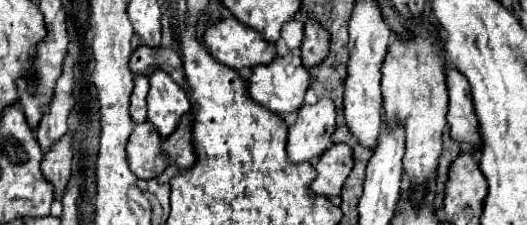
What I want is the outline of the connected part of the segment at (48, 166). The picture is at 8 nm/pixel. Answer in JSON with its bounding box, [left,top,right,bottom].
[42,132,74,200]

